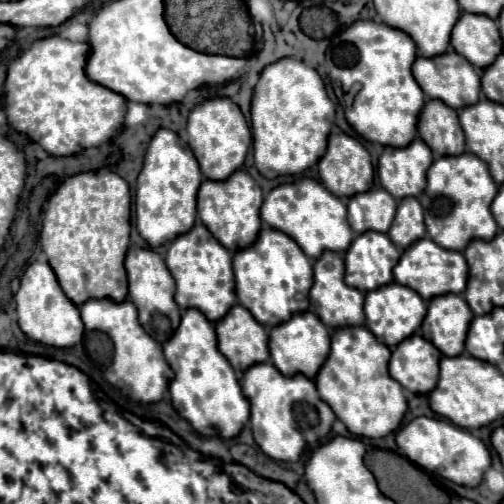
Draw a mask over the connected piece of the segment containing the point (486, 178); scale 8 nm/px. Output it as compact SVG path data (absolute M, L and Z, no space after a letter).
M469 152L461 156L437 158L427 170L427 188L419 202L425 210L425 226L441 248L455 248L463 252L471 240L493 240L497 234L495 218L491 216L491 200L499 186L491 180L487 164Z

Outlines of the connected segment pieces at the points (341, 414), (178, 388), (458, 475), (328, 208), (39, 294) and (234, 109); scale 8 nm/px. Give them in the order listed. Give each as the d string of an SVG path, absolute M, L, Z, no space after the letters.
M347 326L337 328L331 338L331 352L323 368L319 370L315 378L315 386L319 390L319 396L323 402L331 404L331 410L335 416L347 426L347 430L355 436L363 438L383 438L391 432L395 432L407 412L407 400L403 396L403 388L397 380L389 376L387 364L391 358L391 350L375 340L375 336L365 326Z
M185 310L179 328L171 340L165 342L163 354L175 372L173 382L169 383L169 394L179 416L201 436L219 436L223 440L235 438L247 422L249 400L243 396L231 364L217 348L215 326L199 310Z
M425 416L415 418L397 432L395 442L411 462L461 486L469 488L479 486L485 470L491 466L491 454L487 458L489 450L477 436L441 418L425 418Z
M301 178L293 184L283 184L271 190L261 206L261 220L265 226L291 236L303 248L303 252L315 260L327 250L345 252L353 240L345 202L341 198L335 198L321 182L311 178Z
M33 262L21 278L21 288L15 294L19 328L25 336L45 346L55 348L71 348L83 338L83 322L79 316L79 308L63 294L51 266L47 262Z
M213 98L191 110L187 122L187 140L195 160L199 162L201 174L209 180L227 180L227 176L237 172L245 162L251 146L251 130L235 102L229 98Z

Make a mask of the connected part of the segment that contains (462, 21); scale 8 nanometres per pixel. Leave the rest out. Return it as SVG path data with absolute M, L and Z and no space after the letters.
M463 14L453 28L451 46L477 68L487 68L487 64L503 52L501 34L495 20L483 14Z

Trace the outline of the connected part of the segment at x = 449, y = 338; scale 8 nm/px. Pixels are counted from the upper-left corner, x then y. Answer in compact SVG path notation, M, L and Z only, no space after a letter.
M445 294L431 300L421 326L421 336L431 340L445 356L459 356L465 350L465 336L473 312L459 294Z

